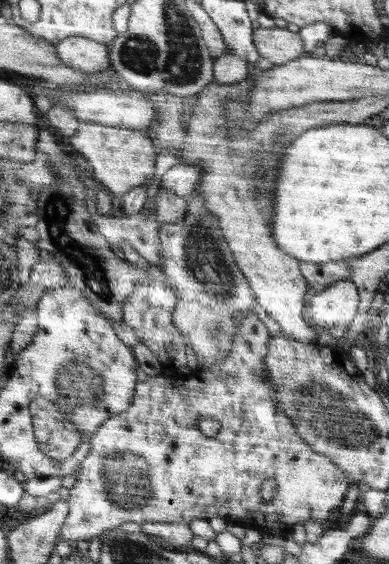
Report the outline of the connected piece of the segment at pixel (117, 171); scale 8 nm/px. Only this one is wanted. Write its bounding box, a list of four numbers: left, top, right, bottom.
[69,121,158,199]

